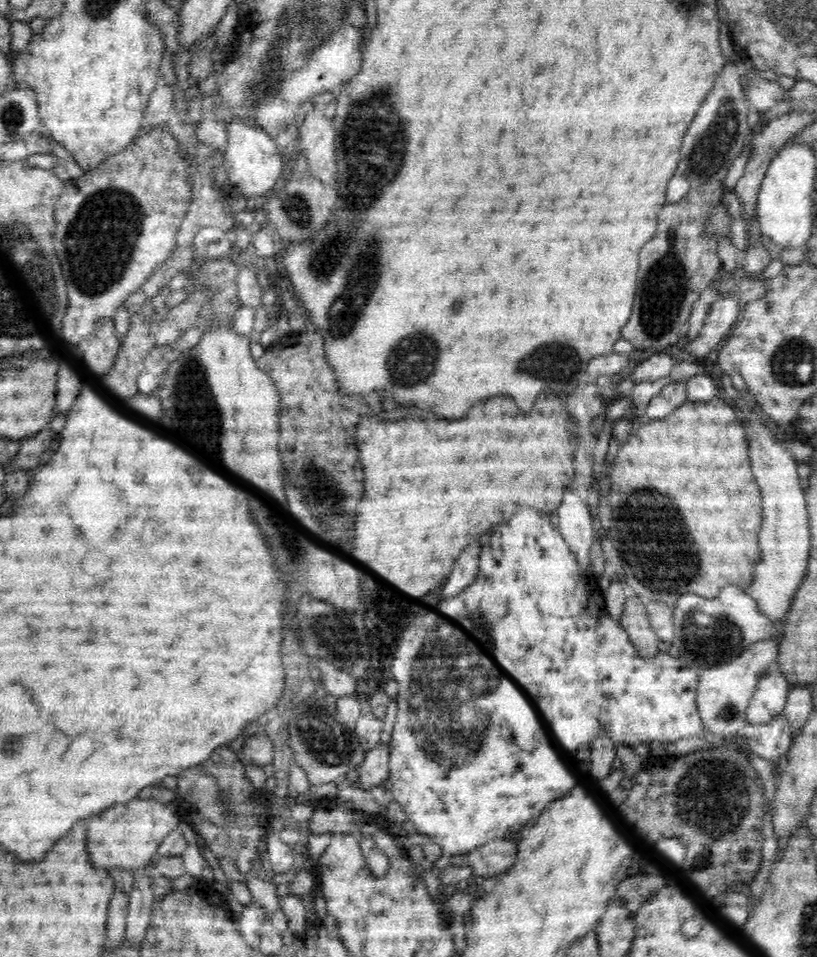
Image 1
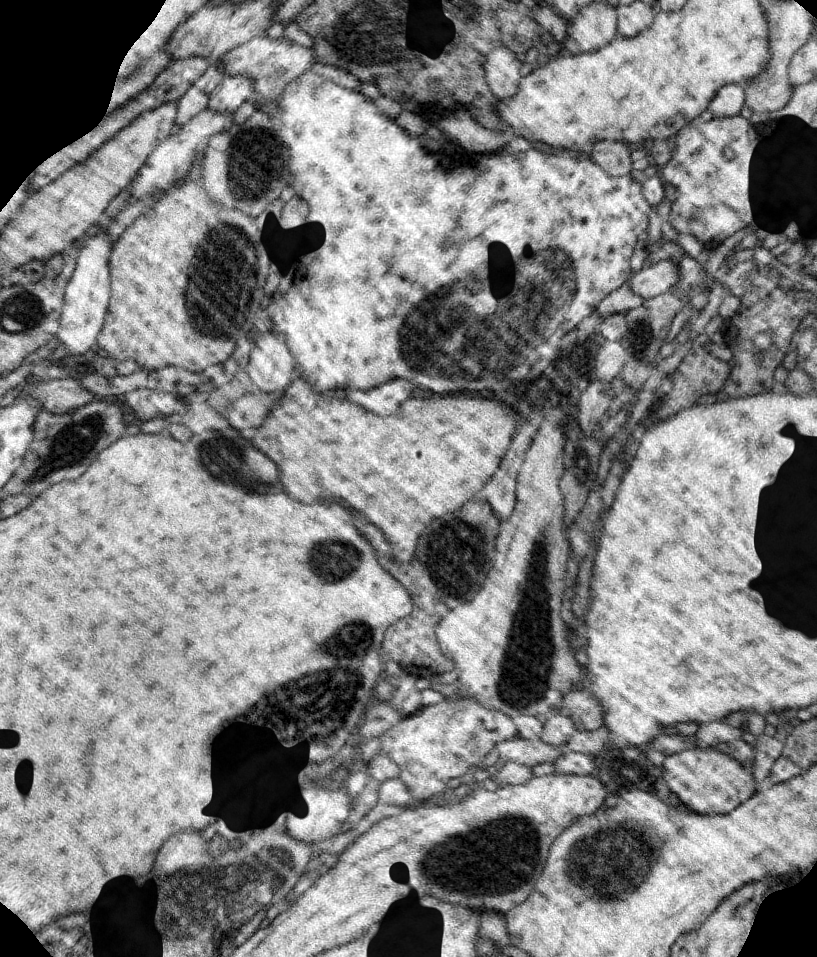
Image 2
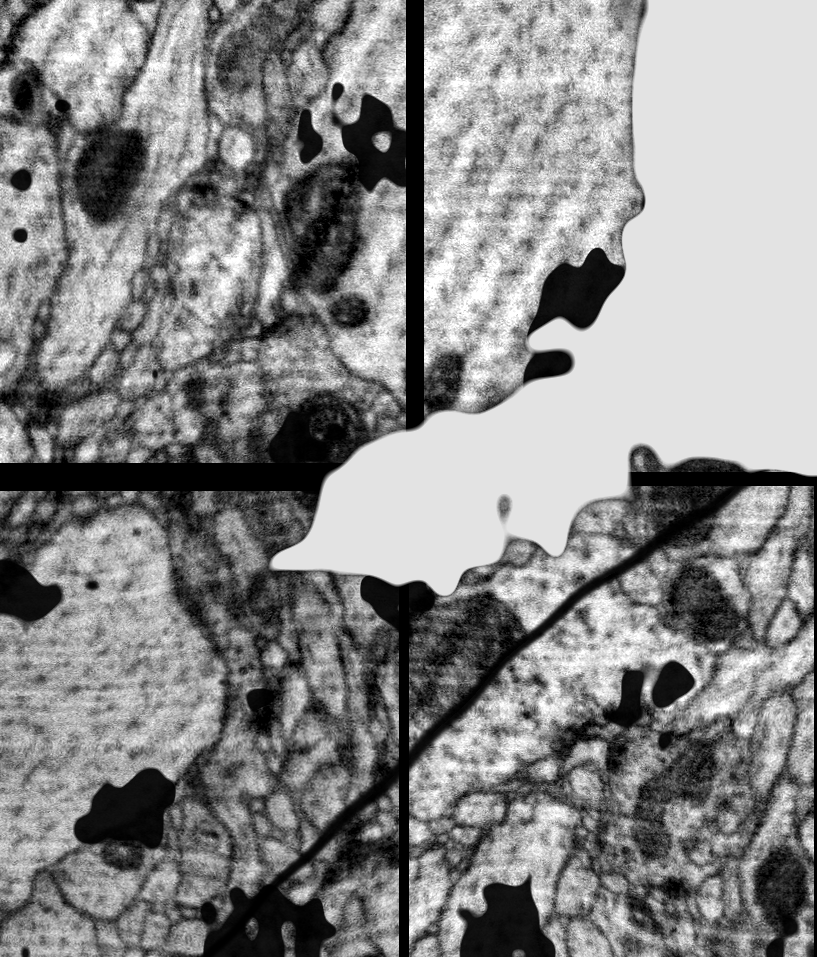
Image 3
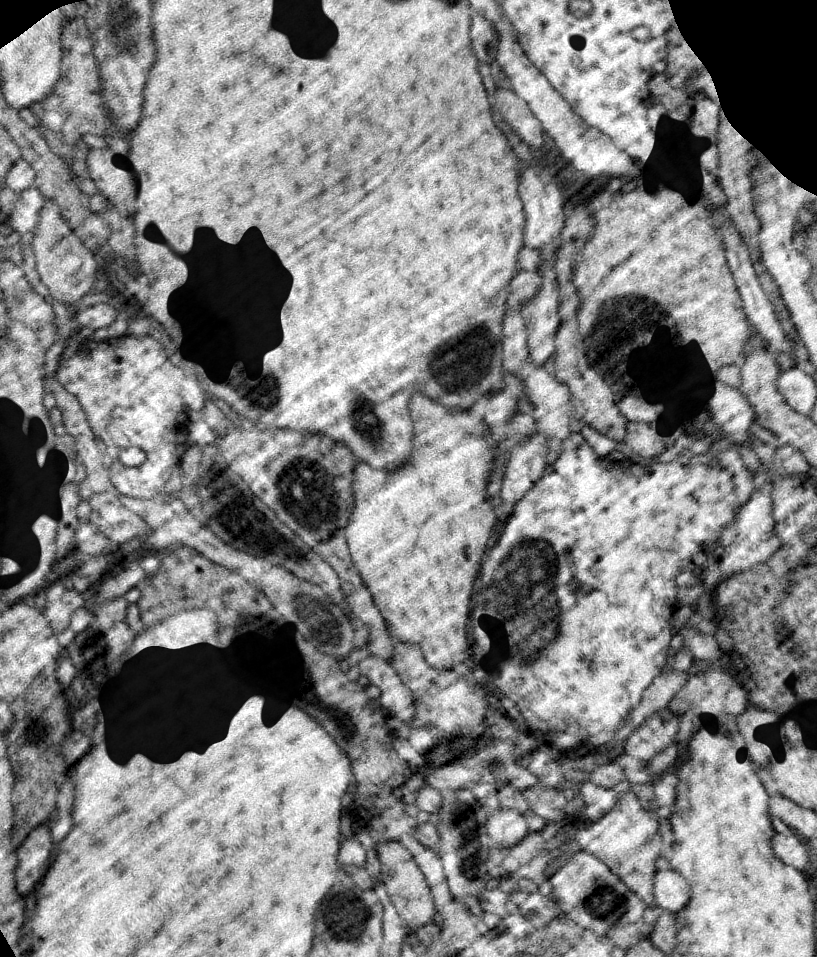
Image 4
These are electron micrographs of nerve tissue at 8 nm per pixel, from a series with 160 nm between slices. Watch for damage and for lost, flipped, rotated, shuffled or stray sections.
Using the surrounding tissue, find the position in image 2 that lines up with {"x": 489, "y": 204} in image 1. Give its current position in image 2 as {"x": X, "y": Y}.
{"x": 161, "y": 625}

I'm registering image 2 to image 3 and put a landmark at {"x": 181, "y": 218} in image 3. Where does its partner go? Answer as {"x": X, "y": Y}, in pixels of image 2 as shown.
{"x": 440, "y": 798}

